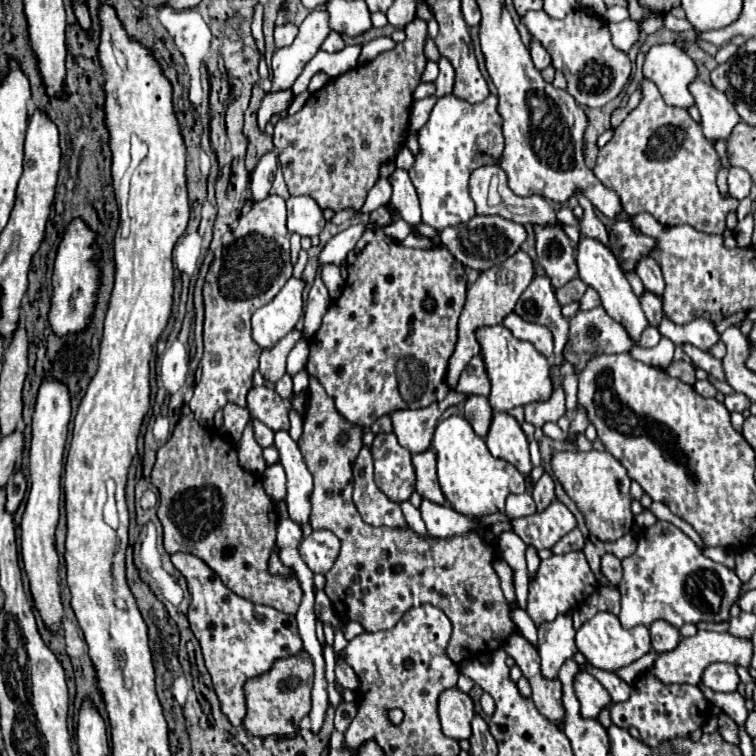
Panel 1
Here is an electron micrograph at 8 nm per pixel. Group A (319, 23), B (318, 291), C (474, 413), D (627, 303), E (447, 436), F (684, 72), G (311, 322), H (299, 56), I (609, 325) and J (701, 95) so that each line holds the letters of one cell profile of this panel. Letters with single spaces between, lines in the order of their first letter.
A H
B G
C
D
E
F
I
J

